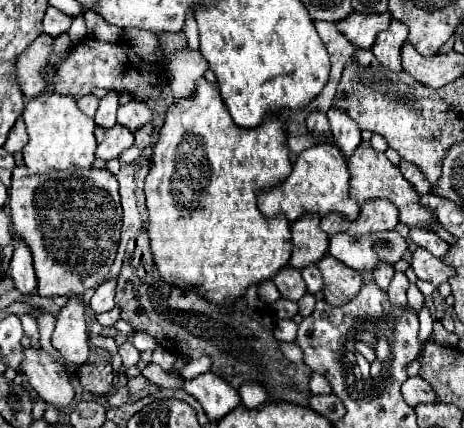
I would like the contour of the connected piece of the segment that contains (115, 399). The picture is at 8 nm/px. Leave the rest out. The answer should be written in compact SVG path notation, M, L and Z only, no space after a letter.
M119 388L119 390L115 390L111 396L107 396L105 404L107 404L107 406L123 406L123 404L127 402L127 398L129 398L127 388Z

